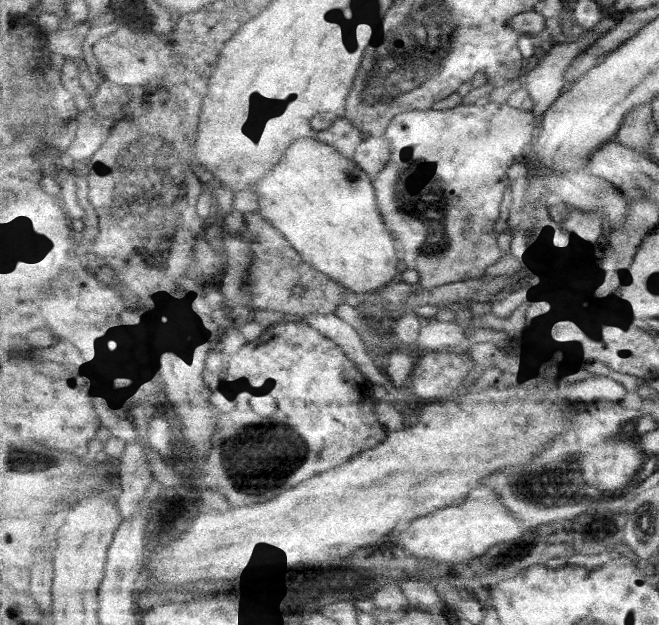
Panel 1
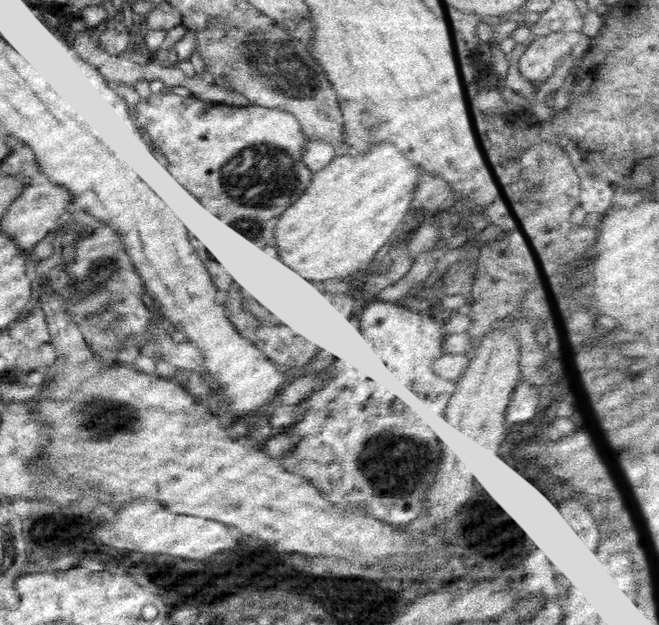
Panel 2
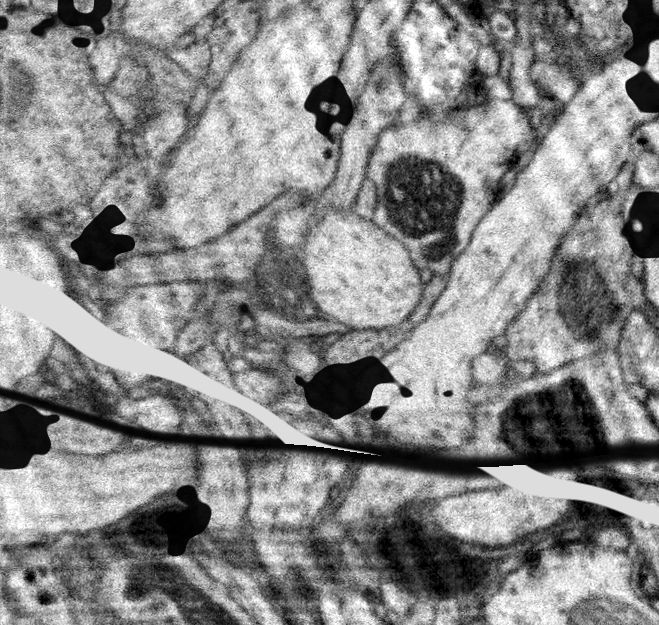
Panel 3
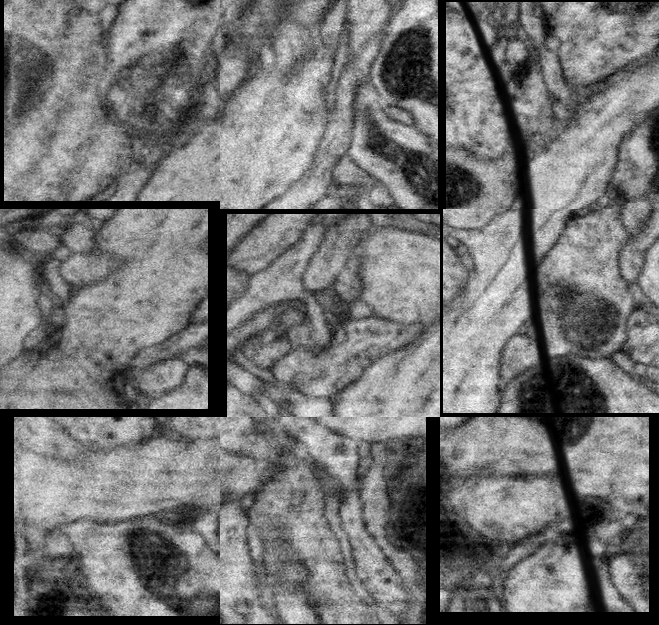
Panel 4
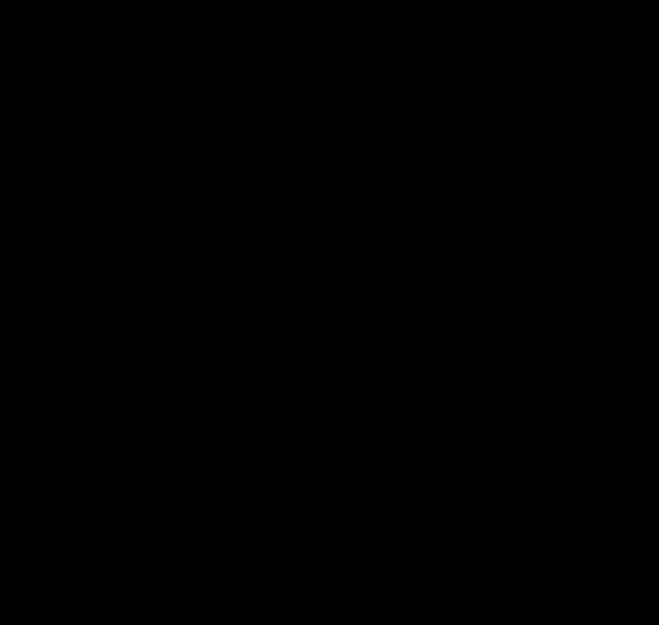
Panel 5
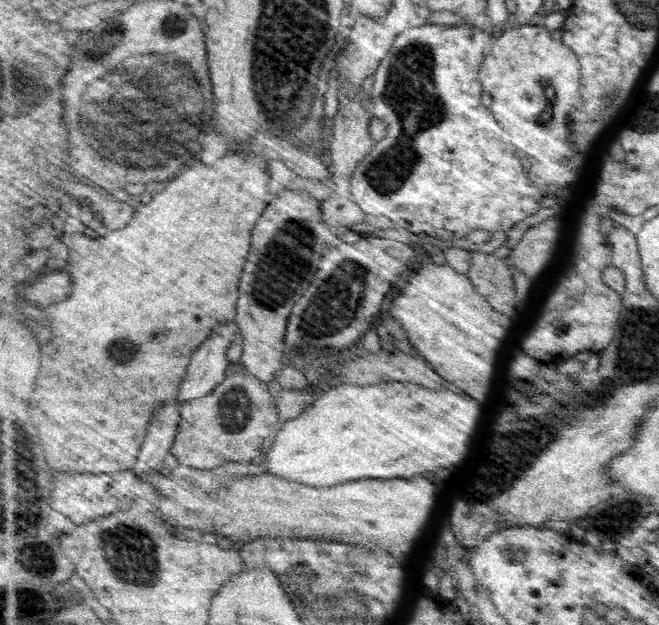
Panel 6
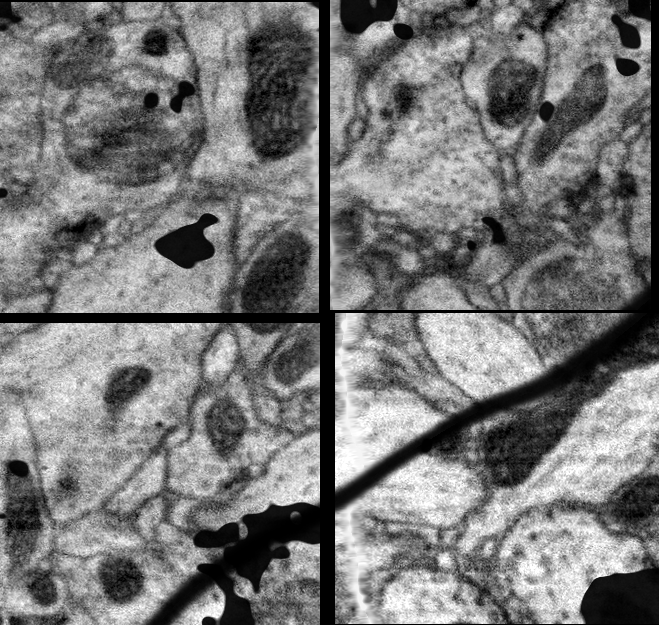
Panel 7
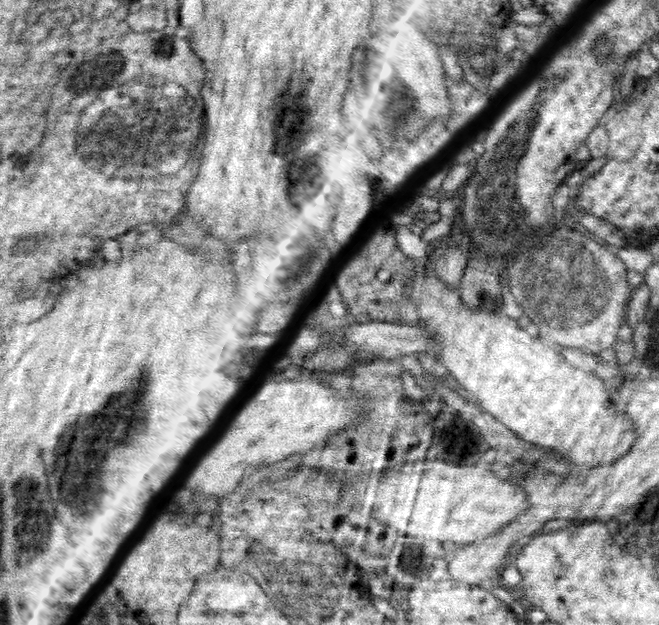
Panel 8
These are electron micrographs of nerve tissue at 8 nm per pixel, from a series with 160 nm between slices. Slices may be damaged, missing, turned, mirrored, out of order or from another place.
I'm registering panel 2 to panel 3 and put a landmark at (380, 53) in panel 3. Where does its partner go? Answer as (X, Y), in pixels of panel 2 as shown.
(299, 58)

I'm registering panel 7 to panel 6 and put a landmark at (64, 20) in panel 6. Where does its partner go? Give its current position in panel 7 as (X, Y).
(51, 30)

